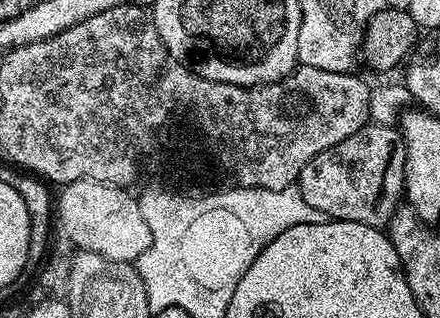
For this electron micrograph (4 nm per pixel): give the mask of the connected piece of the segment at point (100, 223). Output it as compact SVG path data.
M80 179L61 186L56 197L56 221L62 224L66 237L79 250L113 261L137 262L148 251L150 232L148 223L138 206L138 198L132 192L117 185L105 185L99 181Z

